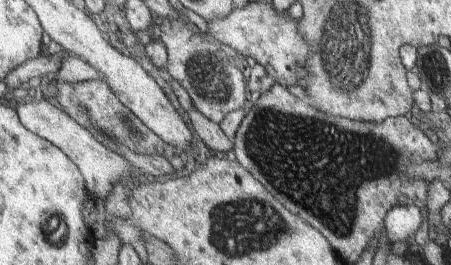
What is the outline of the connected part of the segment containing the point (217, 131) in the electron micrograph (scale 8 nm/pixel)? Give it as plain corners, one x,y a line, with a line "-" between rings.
196,107
190,112
195,132
207,146
215,150
228,153
236,147
235,140
231,139
220,124
215,123
202,114

